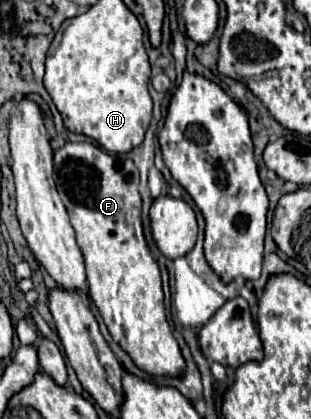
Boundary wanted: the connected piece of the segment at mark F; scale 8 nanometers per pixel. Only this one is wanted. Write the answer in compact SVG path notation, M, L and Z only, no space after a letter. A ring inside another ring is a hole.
M66 142L66 146L54 152L54 176L56 176L58 190L62 194L64 206L70 214L70 224L76 232L78 246L84 254L86 276L90 282L90 298L100 310L104 324L108 332L112 334L114 342L118 342L122 350L134 360L134 364L148 376L166 374L172 378L180 378L186 370L186 362L168 326L160 268L156 260L152 258L146 236L144 236L142 198L138 192L138 186L140 186L138 168L134 166L130 158L112 156L94 144Z

